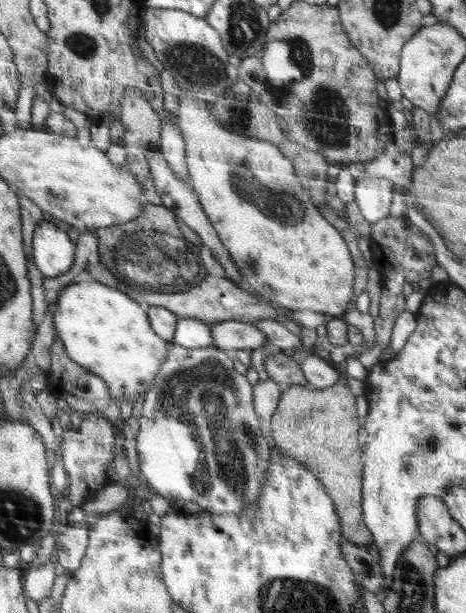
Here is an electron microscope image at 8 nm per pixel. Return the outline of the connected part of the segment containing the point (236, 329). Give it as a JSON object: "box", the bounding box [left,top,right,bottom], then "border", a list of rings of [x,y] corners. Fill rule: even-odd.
{"box":[212,321,269,350],"border":[[[225,321],[212,324],[213,346],[223,350],[256,349],[269,342],[253,323]]]}

